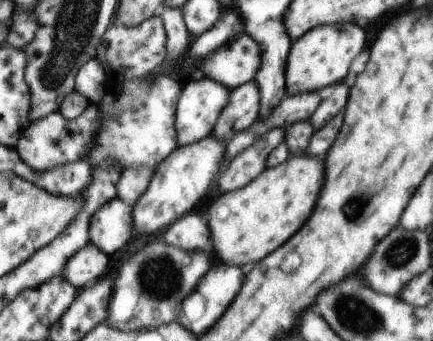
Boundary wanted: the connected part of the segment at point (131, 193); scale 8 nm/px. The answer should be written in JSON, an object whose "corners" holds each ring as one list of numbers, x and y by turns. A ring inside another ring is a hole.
{"corners":[[132,167,123,170,117,186,117,198,131,206,136,205,150,189,155,168]]}

